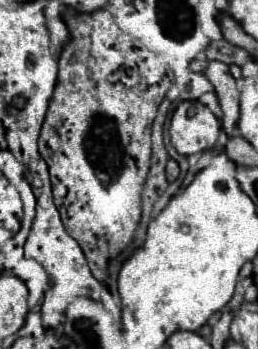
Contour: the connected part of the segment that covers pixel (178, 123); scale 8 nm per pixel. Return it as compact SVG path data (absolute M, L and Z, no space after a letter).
M200 100L180 102L170 120L170 140L178 154L190 156L210 150L220 134L220 122Z

